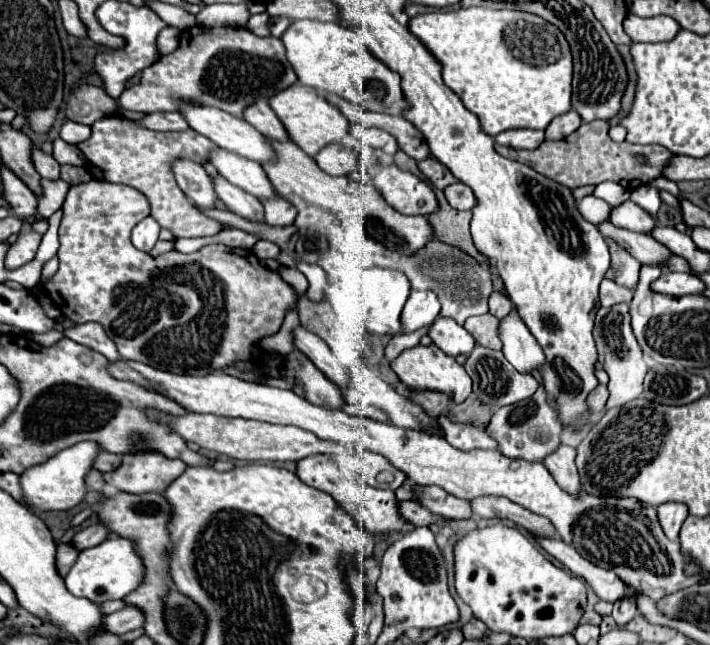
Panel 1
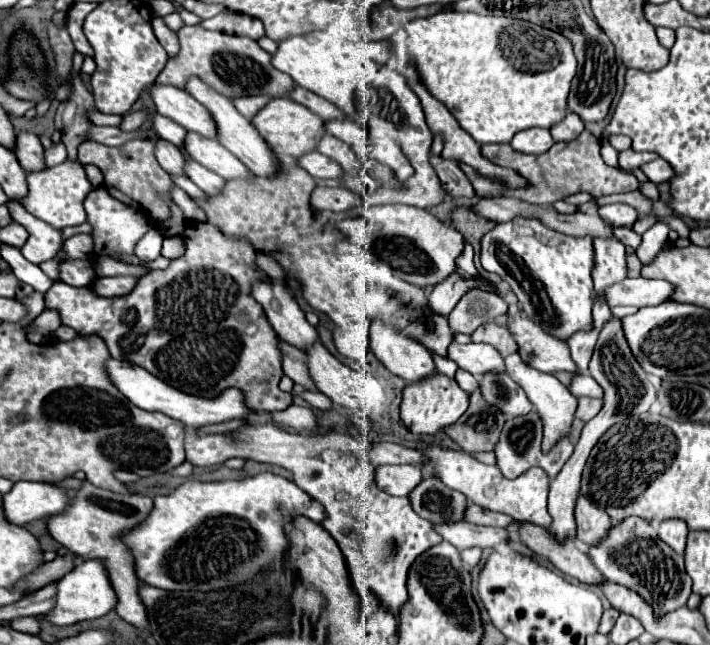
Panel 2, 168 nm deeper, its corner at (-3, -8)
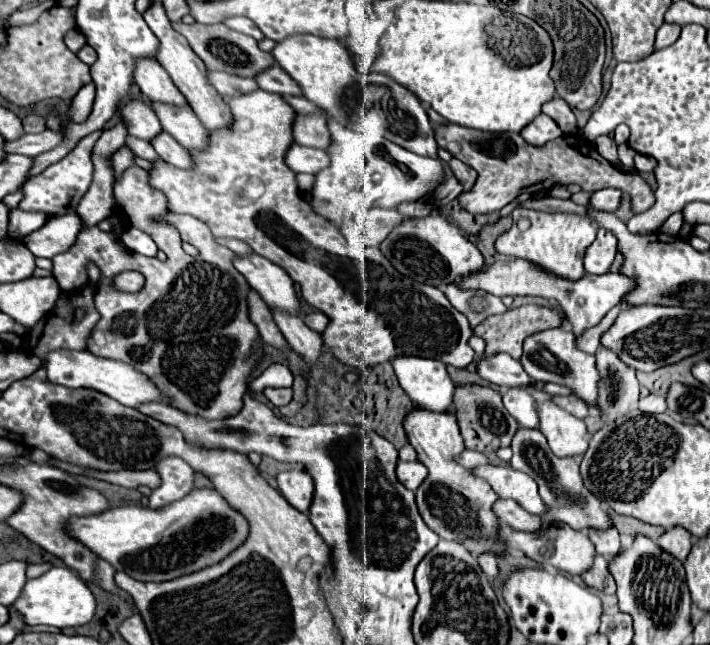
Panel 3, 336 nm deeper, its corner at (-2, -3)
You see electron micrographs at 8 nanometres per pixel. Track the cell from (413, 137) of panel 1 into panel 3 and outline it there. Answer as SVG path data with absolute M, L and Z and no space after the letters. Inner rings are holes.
M272 66L268 68L268 72L262 72L260 76L256 76L256 82L266 92L276 92L282 96L302 96L298 84L292 82L290 76L280 66Z

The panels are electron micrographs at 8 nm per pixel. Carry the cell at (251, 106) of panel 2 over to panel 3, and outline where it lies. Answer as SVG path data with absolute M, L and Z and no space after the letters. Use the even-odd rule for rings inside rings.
M210 72L208 80L212 86L216 86L216 90L222 96L238 96L238 94L250 94L250 92L258 90L258 84L254 78L248 80L248 78L232 76L226 72Z

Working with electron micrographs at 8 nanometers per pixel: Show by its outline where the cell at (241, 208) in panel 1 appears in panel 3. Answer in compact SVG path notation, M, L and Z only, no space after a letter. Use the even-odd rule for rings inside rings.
M162 132L160 136L156 136L152 146L160 154L160 158L166 160L168 164L172 164L176 168L182 168L182 170L194 168L194 160L192 160L190 152L186 148L182 148L172 136L168 136L168 132Z

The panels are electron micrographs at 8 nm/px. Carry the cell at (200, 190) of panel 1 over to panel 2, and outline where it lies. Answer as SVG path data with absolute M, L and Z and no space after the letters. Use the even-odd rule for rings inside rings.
M153 135L149 139L155 141L155 157L157 157L159 165L171 175L183 175L183 163L185 163L183 153L175 145L171 145L169 141L165 141L157 135Z

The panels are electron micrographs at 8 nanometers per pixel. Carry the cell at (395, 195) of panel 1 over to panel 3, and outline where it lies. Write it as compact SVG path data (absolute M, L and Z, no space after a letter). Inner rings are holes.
M302 116L294 122L294 142L326 150L330 144L330 132L324 116Z

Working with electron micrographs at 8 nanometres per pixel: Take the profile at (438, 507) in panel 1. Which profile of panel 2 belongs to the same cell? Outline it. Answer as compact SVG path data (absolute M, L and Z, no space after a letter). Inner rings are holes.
M469 505L465 513L465 521L475 525L489 525L489 527L507 527L513 523L513 519L505 513L495 513L479 505Z

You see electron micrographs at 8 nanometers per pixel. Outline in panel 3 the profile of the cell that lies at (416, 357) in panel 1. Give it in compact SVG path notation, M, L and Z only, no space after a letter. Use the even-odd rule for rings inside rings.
M414 406L412 412L404 416L404 430L408 442L418 452L418 460L424 462L424 466L428 468L426 480L416 490L416 504L428 528L432 528L440 538L460 540L460 544L464 544L474 556L492 550L492 546L498 542L498 520L496 516L492 516L490 506L498 500L498 496L484 480L472 476L470 470L454 462L454 456L464 450L464 442L454 412L432 412Z

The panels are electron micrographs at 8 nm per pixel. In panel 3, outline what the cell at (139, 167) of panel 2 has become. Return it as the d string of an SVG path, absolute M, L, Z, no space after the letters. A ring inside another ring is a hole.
M124 144L122 148L118 148L112 156L110 156L110 166L112 166L112 170L114 170L114 178L118 180L122 174L124 174L124 170L126 168L130 168L130 166L134 166L136 162L136 154Z

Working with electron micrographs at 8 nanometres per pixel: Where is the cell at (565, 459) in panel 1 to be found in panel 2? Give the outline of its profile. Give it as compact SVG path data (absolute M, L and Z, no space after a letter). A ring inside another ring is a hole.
M581 495L577 499L575 519L577 519L577 539L585 541L587 545L599 545L607 537L609 529L613 527L605 511L597 509Z

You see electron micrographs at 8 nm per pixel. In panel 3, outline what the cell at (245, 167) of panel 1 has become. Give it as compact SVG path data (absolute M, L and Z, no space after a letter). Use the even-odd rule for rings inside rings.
M154 104L154 112L170 136L174 136L188 150L206 150L210 132L196 120L192 108L172 108L168 104Z

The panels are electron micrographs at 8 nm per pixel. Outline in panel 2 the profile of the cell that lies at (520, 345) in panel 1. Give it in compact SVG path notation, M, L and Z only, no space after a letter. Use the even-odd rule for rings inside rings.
M519 353L505 357L505 365L507 365L509 377L513 377L513 381L527 393L529 401L533 403L533 411L541 417L541 421L543 421L543 449L545 449L545 453L549 453L563 437L571 437L571 423L573 423L575 409L577 409L577 399L553 375L537 373L537 369L523 363Z

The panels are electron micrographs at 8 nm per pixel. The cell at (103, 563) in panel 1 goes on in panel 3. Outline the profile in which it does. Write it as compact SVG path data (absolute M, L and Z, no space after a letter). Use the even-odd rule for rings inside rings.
M54 566L46 574L28 580L26 586L22 588L20 598L12 606L24 616L28 626L66 628L66 626L88 624L96 612L96 598L76 570L68 566L60 566L60 568Z

